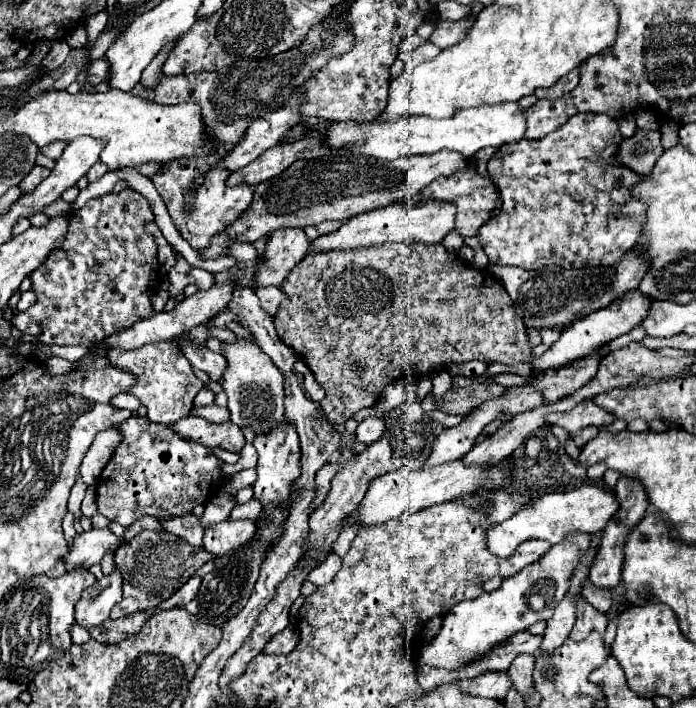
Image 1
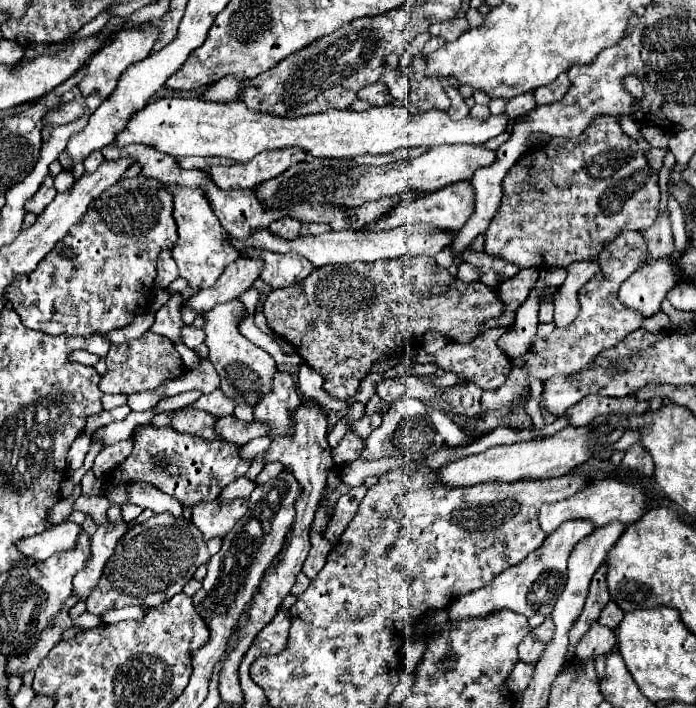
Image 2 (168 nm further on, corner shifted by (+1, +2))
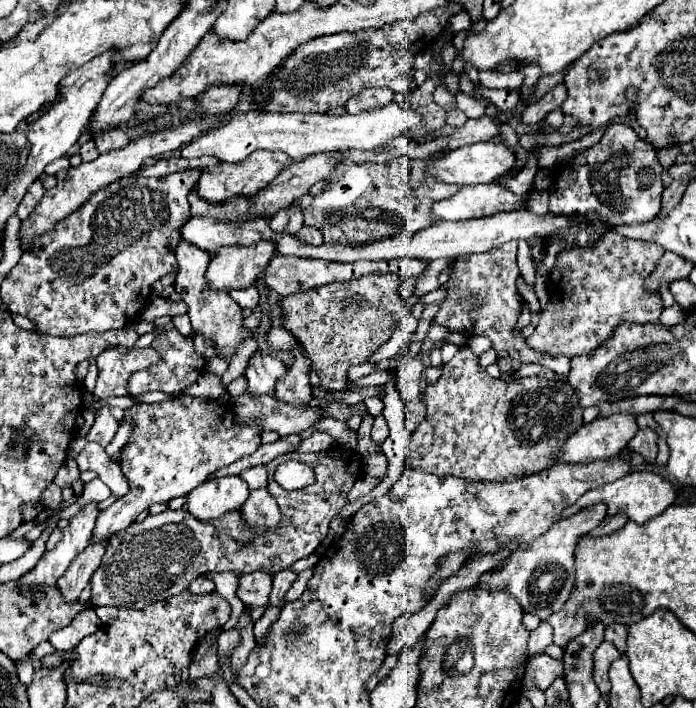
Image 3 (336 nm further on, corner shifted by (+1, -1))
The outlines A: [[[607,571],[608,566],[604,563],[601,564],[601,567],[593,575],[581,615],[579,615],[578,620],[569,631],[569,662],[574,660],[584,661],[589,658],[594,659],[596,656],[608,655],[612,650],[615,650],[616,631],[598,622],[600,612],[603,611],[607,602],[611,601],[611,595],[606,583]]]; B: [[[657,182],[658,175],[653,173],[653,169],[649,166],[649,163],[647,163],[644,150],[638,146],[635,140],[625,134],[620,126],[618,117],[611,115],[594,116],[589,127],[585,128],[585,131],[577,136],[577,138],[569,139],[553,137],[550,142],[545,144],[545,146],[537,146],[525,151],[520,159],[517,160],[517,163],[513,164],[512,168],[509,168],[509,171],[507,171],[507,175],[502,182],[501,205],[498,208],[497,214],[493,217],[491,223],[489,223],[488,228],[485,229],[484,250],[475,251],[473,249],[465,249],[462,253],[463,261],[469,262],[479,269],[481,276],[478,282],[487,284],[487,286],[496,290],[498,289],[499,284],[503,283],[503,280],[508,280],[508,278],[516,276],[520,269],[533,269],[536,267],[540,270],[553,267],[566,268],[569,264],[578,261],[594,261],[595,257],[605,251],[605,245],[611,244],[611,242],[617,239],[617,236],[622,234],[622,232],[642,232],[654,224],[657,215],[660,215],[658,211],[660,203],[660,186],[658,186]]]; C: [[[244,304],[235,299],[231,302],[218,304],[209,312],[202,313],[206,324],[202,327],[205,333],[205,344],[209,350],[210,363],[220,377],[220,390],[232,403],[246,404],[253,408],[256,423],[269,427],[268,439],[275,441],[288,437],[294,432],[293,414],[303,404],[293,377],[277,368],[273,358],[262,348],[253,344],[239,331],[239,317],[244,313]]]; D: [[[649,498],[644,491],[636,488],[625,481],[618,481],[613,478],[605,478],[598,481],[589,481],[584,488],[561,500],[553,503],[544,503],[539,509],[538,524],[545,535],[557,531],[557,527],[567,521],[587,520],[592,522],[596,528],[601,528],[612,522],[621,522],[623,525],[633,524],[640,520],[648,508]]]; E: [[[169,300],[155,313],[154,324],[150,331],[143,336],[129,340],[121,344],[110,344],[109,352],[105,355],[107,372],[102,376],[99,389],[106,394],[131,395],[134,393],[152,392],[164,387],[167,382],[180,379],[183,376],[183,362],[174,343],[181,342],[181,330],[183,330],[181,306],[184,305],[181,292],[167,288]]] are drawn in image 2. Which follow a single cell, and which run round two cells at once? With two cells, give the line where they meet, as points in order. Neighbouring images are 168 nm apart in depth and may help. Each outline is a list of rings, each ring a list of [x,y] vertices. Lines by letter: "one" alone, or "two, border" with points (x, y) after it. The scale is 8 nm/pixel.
A: two, border (597, 621), (594, 621), (576, 642), (574, 647), (575, 659)
B: two, border (483, 251), (490, 255), (501, 257), (519, 269)
C: two, border (278, 369), (274, 374), (271, 390), (258, 401), (253, 409)
D: one
E: two, border (149, 331), (165, 335), (174, 342)

